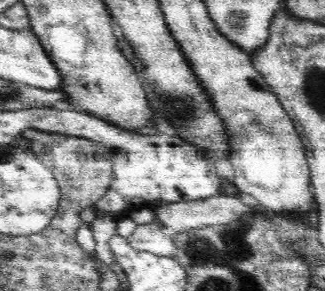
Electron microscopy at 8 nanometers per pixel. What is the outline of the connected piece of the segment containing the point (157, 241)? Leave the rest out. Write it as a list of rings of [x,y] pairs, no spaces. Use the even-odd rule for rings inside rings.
[[[153,222],[137,225],[133,233],[127,237],[128,243],[137,249],[150,248],[159,254],[168,254],[175,259],[174,233],[158,227]]]

